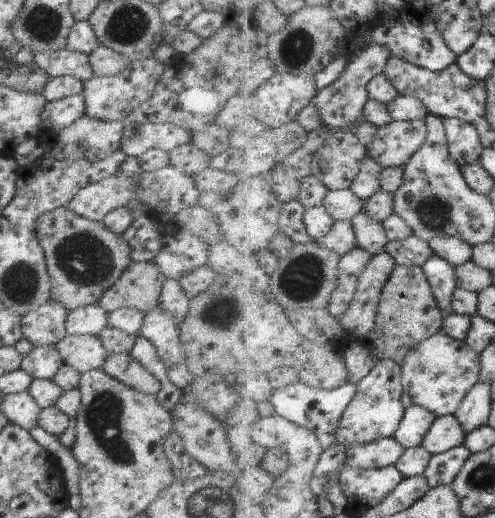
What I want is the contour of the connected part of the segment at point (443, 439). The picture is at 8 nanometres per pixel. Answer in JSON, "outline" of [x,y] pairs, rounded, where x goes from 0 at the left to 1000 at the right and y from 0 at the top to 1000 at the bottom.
{"outline":[[[901,801],[885,805],[855,859],[875,878],[883,878],[937,859],[941,849],[935,815],[929,815],[923,801]]]}

